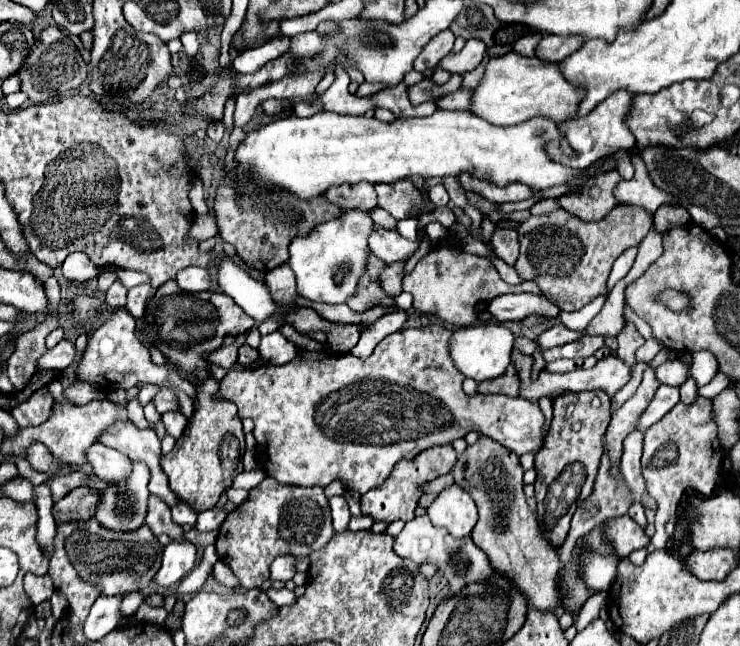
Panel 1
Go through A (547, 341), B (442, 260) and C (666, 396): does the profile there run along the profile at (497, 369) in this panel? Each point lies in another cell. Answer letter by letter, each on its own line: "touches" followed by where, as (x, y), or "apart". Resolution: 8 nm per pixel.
A: apart
B: touches (465, 326)
C: apart

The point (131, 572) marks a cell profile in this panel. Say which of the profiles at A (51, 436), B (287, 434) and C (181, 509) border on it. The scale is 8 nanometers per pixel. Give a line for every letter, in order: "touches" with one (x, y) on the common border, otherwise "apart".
A: apart
B: apart
C: apart

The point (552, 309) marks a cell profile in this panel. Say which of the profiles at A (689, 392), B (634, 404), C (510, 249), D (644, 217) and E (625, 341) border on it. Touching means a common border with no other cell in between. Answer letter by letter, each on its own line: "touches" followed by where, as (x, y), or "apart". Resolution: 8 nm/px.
A: apart
B: apart
C: apart
D: touches (552, 299)
E: apart

